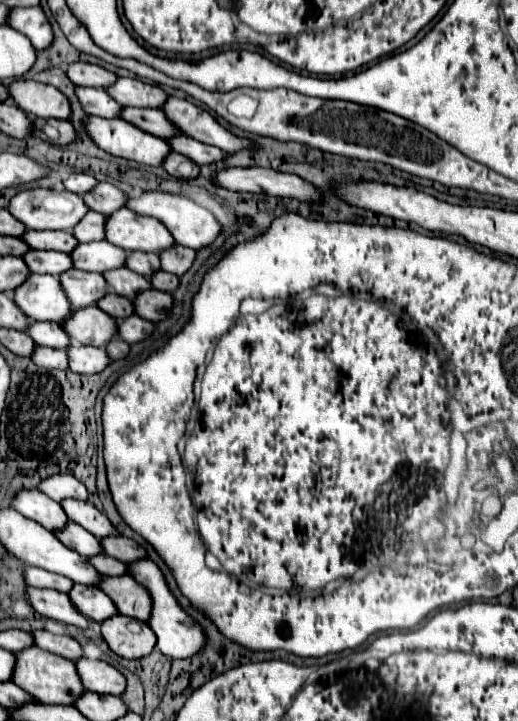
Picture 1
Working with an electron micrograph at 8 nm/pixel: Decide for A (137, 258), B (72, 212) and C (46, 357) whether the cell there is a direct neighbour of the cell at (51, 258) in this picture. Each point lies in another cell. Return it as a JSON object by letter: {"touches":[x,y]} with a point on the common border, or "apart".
{"A":"apart","B":"apart","C":"apart"}

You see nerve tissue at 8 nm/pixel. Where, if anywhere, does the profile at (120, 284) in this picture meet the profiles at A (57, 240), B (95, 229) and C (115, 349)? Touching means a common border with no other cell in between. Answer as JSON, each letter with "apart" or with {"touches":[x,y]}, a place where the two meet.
{"A":"apart","B":"apart","C":"apart"}

